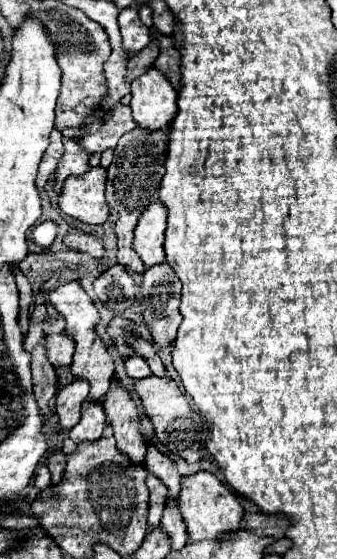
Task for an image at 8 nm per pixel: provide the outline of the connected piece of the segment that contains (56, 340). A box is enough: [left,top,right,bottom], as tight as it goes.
[46,333,74,367]

